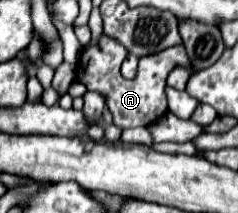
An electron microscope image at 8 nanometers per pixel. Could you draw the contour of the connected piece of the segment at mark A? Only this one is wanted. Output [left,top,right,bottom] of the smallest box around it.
[77,34,189,128]

